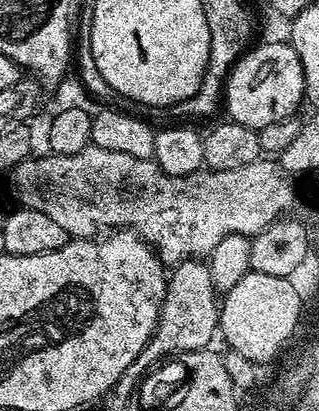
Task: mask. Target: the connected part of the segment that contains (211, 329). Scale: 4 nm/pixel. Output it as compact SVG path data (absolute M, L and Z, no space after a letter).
M201 258L182 260L168 273L165 287L165 301L161 304L161 313L157 319L157 331L139 354L139 358L127 368L123 378L113 387L112 395L134 395L135 389L147 370L152 369L162 358L179 352L194 352L210 347L219 332L219 293L211 278L208 263Z

